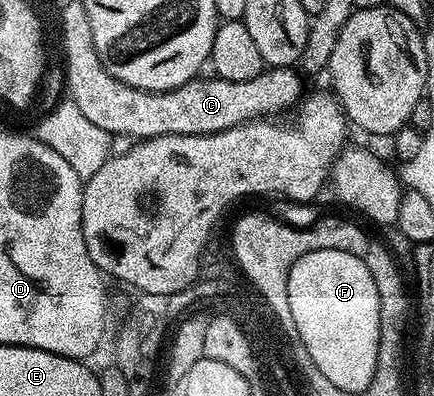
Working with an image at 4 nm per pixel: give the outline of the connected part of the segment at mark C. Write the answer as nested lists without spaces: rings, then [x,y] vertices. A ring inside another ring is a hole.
[[[67,39],[67,47],[74,50],[64,63],[66,83],[70,86],[69,98],[73,99],[76,105],[80,105],[80,110],[84,117],[88,117],[88,121],[100,125],[100,129],[104,129],[111,137],[131,135],[131,140],[141,141],[161,135],[215,135],[241,123],[249,123],[263,117],[281,116],[289,112],[304,95],[303,76],[294,67],[264,69],[259,75],[252,77],[252,81],[224,81],[217,77],[209,77],[210,79],[199,77],[171,91],[138,91],[135,87],[116,81],[107,73],[92,39]]]

